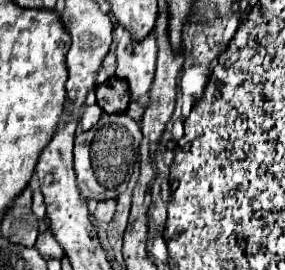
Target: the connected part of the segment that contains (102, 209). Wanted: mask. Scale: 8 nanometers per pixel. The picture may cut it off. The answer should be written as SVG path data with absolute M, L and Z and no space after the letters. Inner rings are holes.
M104 199L104 201L98 201L98 207L96 207L96 219L98 221L112 221L112 217L116 215L116 199Z

